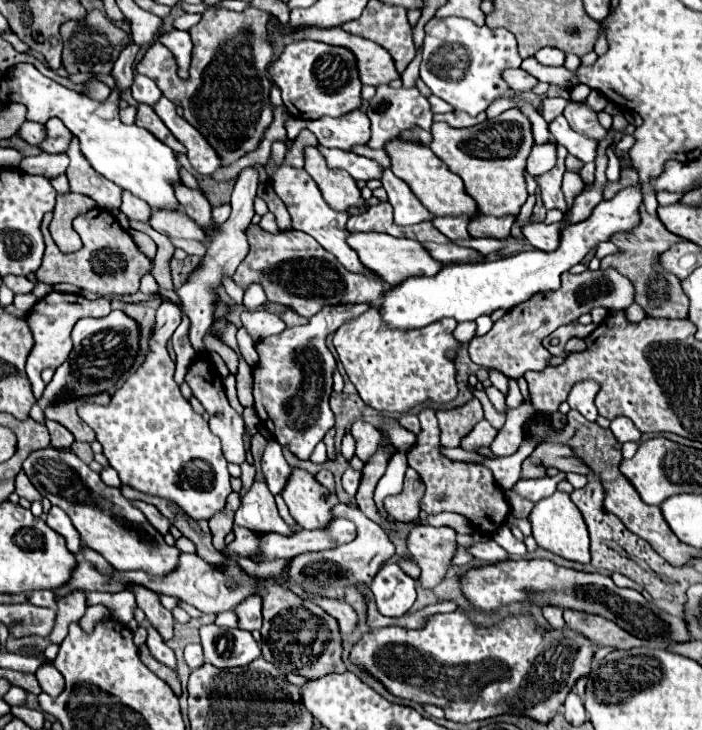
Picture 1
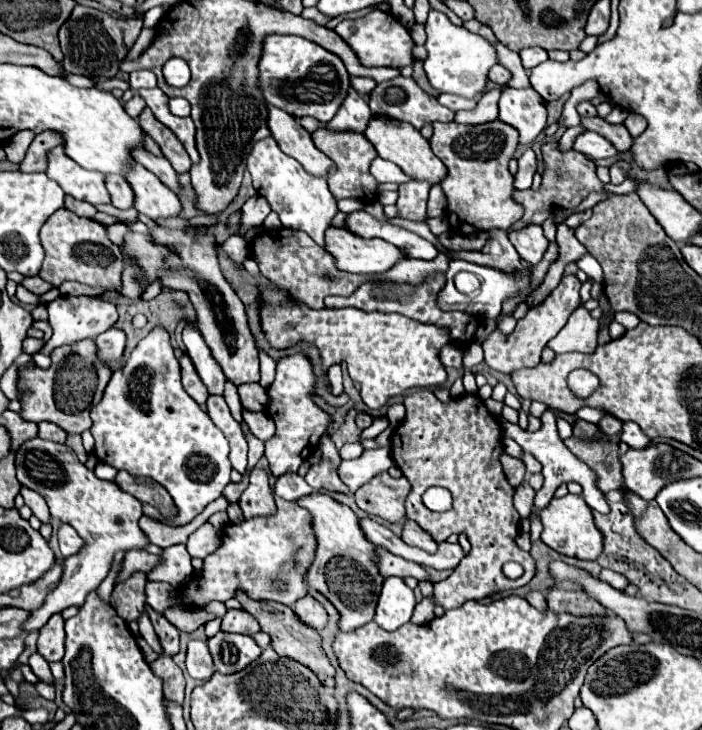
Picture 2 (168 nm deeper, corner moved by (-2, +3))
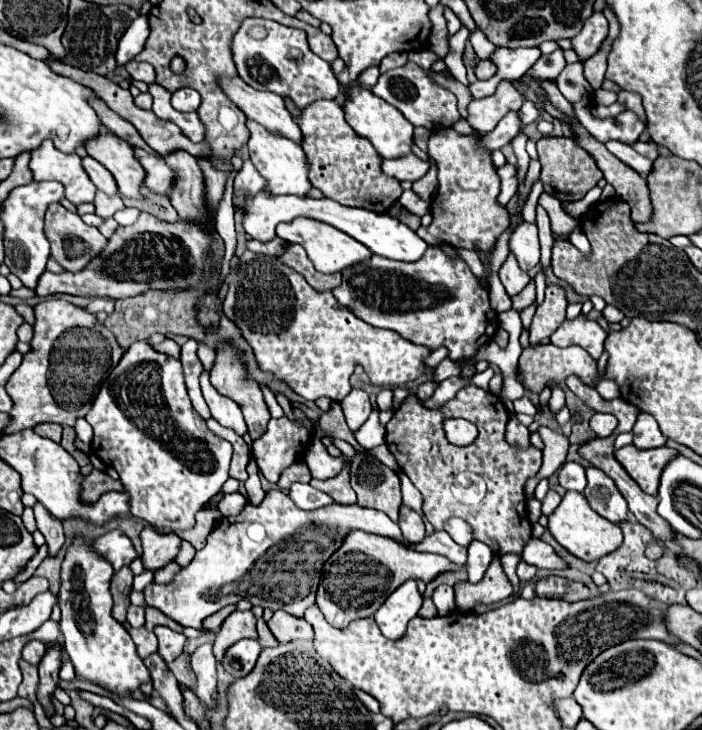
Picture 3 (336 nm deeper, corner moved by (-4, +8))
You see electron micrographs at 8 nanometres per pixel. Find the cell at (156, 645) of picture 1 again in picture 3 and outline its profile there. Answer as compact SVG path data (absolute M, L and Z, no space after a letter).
M129 604L127 608L127 622L133 626L133 628L141 628L145 624L145 610L141 606L133 606Z

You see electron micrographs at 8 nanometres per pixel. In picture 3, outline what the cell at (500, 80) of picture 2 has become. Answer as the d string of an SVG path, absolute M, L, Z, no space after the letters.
M481 60L475 68L473 68L477 80L489 80L495 72L497 72L497 66L491 62L491 60Z

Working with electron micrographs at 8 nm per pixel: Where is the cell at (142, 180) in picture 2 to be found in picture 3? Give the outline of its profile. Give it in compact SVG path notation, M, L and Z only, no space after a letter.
M101 126L101 136L89 142L91 144L85 146L87 154L97 162L101 162L113 174L119 194L129 198L139 198L141 196L139 192L143 190L145 172L141 164L135 160L129 144L113 136L113 132L109 132L109 128L105 130L103 126Z

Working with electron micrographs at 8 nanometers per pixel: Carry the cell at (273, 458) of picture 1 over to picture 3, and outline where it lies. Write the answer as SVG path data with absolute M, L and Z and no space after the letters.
M295 482L289 490L289 496L291 500L303 508L303 510L317 510L317 508L323 508L323 506L329 506L333 502L331 496L327 496L325 492L321 490L315 490L313 486L309 484L301 484L301 482Z

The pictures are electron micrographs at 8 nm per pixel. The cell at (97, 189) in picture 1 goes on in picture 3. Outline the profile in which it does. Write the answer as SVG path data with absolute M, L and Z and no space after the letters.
M45 140L39 148L31 152L29 168L33 172L33 180L55 180L65 188L65 198L73 204L93 202L95 186L85 174L81 166L81 158L77 154L61 152L53 146L51 140Z

